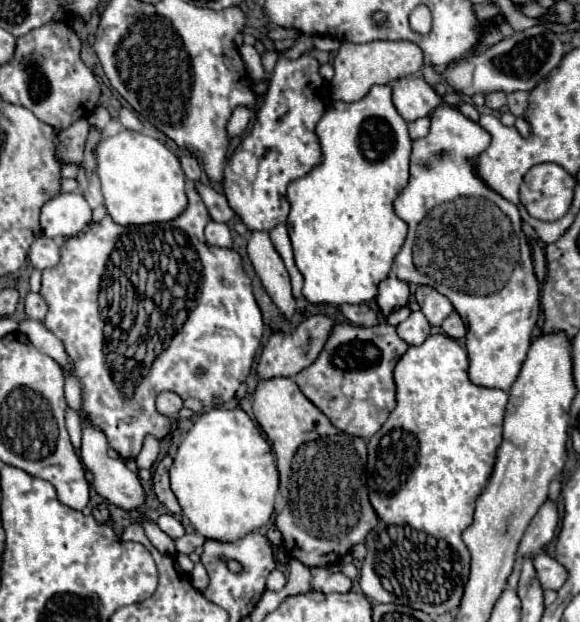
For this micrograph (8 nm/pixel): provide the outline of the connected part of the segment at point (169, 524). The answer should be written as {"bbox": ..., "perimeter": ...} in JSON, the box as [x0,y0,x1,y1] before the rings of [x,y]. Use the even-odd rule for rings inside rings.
{"bbox":[157,514,185,538],"perimeter":[[[171,514],[161,516],[161,518],[157,520],[157,524],[159,524],[159,528],[161,528],[165,534],[169,534],[171,538],[181,538],[181,536],[185,534],[185,528],[181,526],[181,522],[179,522],[175,516],[171,516]]]}

